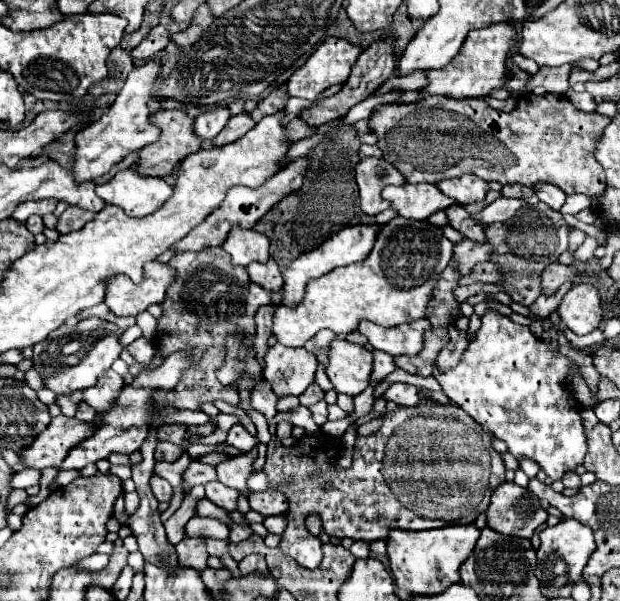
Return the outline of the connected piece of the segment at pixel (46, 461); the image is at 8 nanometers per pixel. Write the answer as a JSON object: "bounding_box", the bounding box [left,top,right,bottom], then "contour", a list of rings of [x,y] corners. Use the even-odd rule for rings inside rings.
{"bounding_box":[21,415,95,469],"contour":[[[63,415],[51,419],[49,427],[35,437],[35,441],[21,451],[23,463],[31,469],[45,469],[45,467],[59,467],[63,455],[71,451],[83,435],[91,435],[95,431],[95,423],[81,423],[77,419],[67,419]]]}

